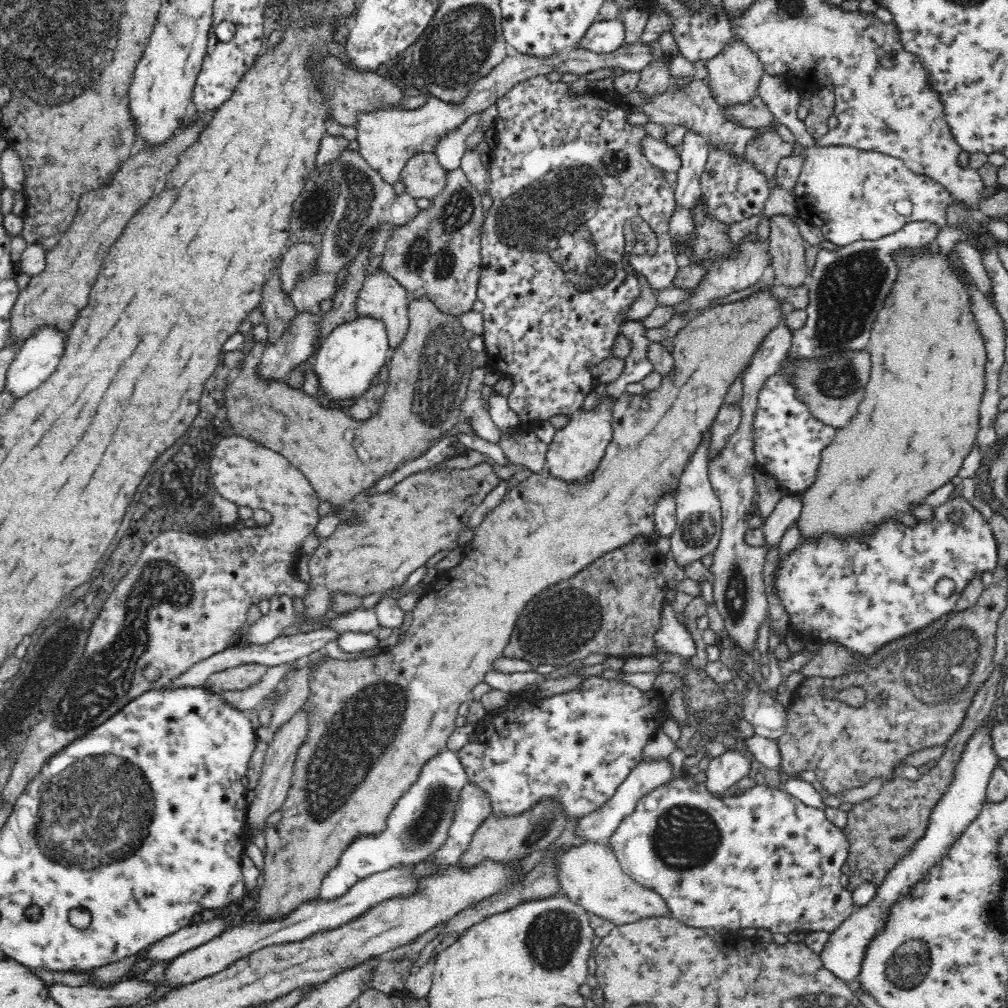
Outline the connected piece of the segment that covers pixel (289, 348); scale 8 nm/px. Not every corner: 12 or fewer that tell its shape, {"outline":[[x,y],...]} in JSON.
{"outline":[[297,314],[278,344],[269,345],[255,375],[284,380],[315,356],[318,314]]}

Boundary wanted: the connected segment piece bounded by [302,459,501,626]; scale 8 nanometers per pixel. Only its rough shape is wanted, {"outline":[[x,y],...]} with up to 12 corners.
{"outline":[[432,465],[348,506],[307,562],[304,624],[332,591],[402,585],[500,484]]}

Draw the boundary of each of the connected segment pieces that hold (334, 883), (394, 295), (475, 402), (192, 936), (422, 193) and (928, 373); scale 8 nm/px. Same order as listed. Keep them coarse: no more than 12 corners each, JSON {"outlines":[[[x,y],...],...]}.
{"outlines":[[[458,753],[423,766],[386,830],[360,836],[323,878],[320,897],[446,840],[468,782]],[[378,267],[366,275],[357,318],[384,325],[390,353],[409,327],[407,294]],[[486,365],[472,369],[463,419],[472,433],[498,443],[502,432],[492,422],[482,398]],[[226,918],[190,924],[148,946],[171,961],[224,932]],[[433,153],[406,160],[399,182],[410,197],[431,199],[446,186]],[[954,248],[896,249],[802,541],[957,476],[988,353]]]}

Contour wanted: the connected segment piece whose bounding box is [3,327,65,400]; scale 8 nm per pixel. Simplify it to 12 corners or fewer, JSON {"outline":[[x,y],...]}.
{"outline":[[39,330],[15,352],[3,390],[15,400],[56,368],[65,333]]}

